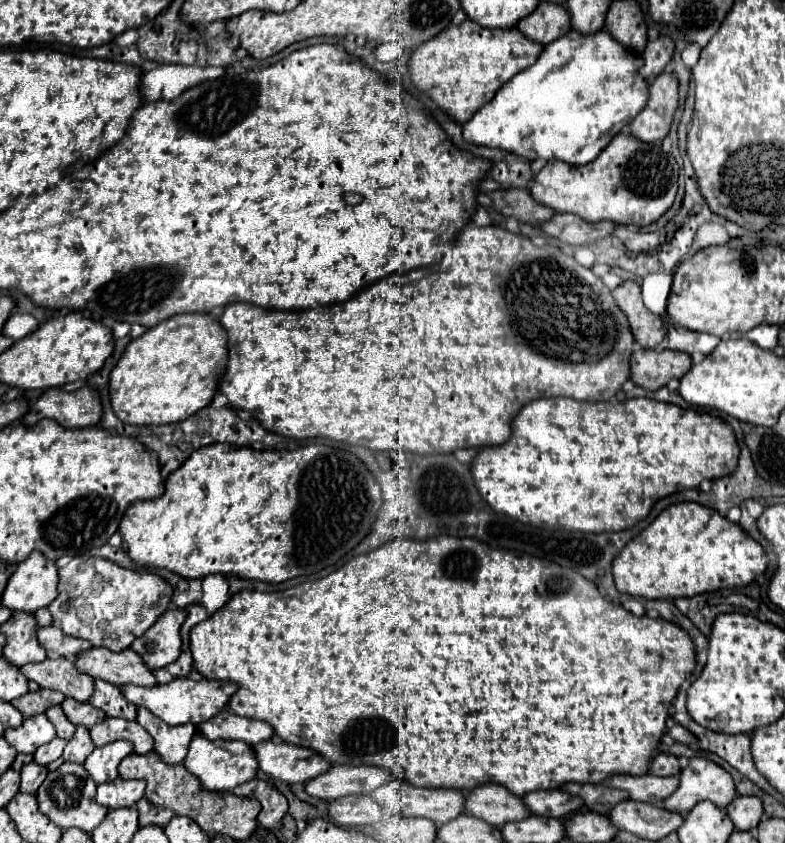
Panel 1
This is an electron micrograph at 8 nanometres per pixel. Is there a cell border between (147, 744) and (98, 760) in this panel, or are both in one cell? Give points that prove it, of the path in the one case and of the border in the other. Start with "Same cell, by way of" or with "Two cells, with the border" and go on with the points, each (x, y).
Two cells, with the border (96, 746), (102, 747), (103, 745), (113, 743), (113, 741), (125, 740), (130, 741), (134, 745), (134, 752)

